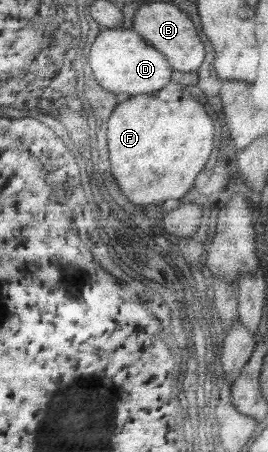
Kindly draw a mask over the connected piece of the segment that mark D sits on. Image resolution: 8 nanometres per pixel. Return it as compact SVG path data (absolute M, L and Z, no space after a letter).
M104 28L88 48L88 64L94 80L112 94L148 94L160 90L168 81L172 69L168 61L132 30L110 30Z

